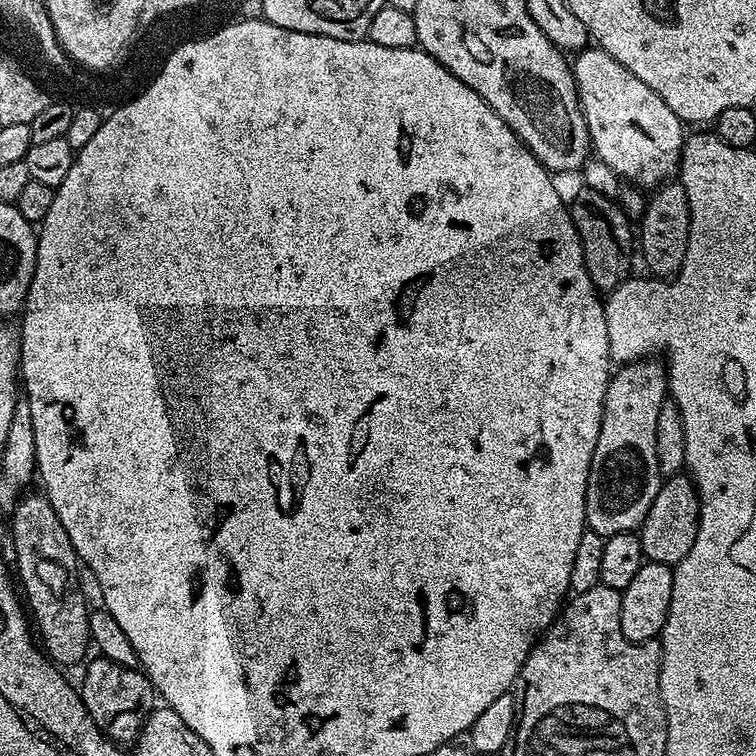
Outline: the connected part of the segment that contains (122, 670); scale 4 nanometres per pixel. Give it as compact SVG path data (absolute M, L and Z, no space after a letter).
M103 658L95 659L87 661L89 664L84 672L84 681L79 681L78 684L82 702L92 721L109 740L113 742L135 741L157 703L156 689L152 687L148 677L139 667L127 668L118 662L110 662Z

